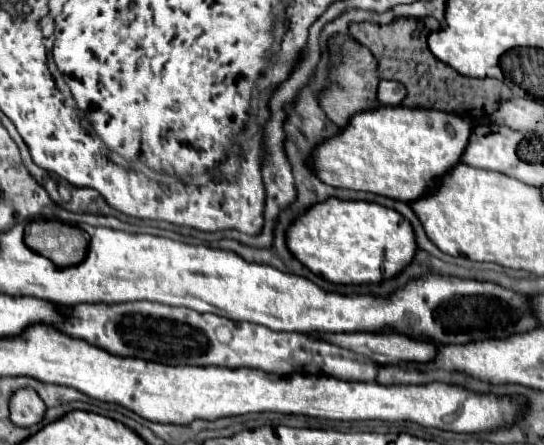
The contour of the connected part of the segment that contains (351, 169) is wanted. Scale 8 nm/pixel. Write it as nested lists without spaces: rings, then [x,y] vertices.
[[[383,106],[377,110],[361,112],[355,118],[351,118],[349,126],[341,130],[339,136],[329,138],[315,148],[313,152],[315,172],[319,180],[323,180],[329,186],[373,192],[409,204],[413,200],[423,198],[425,194],[433,194],[441,178],[461,162],[461,156],[469,144],[471,124],[473,122],[467,120],[467,116],[447,114],[439,110],[425,110],[425,108]]]

